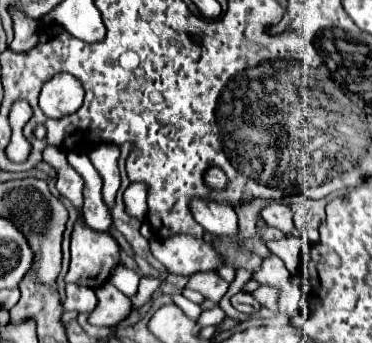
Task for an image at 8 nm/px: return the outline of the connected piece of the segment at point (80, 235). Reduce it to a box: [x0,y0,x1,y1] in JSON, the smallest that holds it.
[65,223,119,289]

